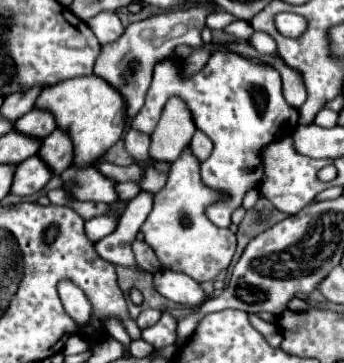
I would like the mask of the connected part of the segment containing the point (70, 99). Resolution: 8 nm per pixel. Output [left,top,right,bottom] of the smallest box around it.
[36,75,126,167]

